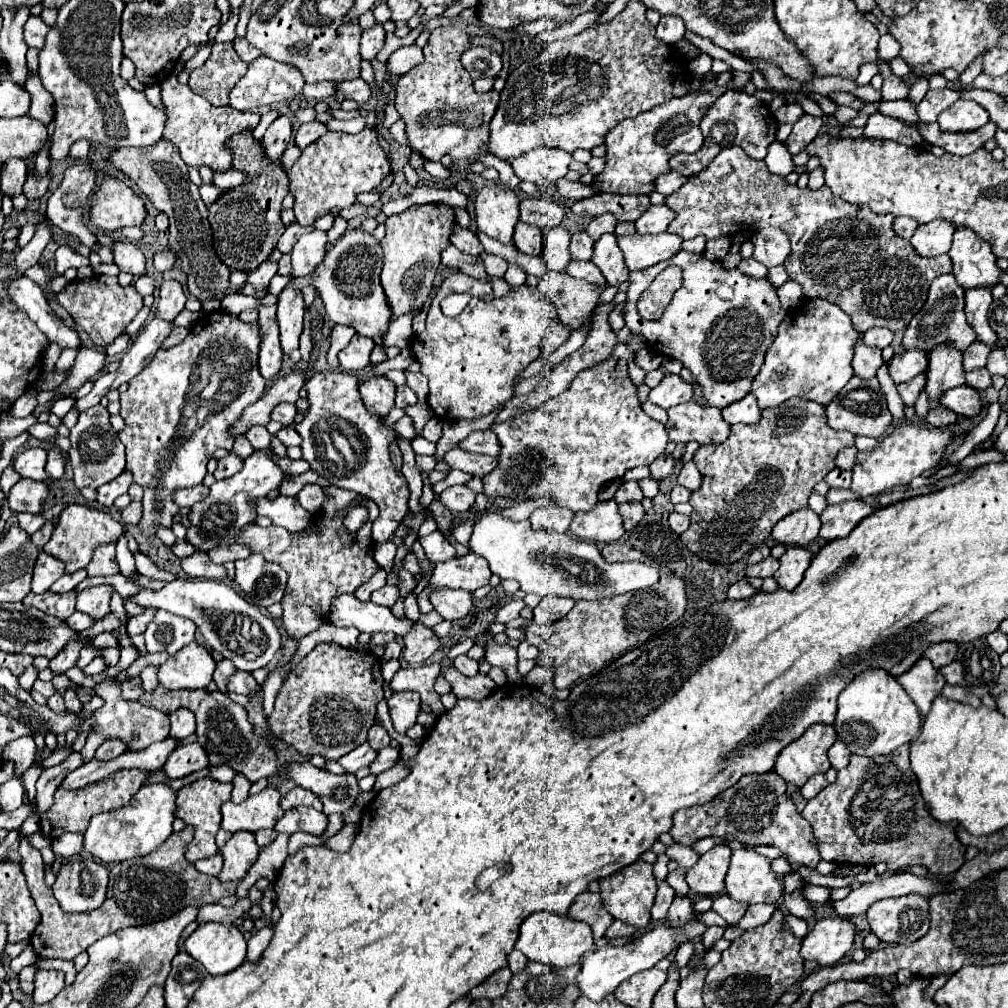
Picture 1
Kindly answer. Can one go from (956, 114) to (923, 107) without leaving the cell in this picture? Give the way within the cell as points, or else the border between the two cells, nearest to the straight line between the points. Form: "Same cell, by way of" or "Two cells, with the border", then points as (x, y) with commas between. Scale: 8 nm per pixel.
Two cells, with the border (937, 123), (938, 116), (942, 113), (942, 110), (946, 110), (948, 106), (951, 106), (952, 104), (954, 104), (955, 101), (961, 99)

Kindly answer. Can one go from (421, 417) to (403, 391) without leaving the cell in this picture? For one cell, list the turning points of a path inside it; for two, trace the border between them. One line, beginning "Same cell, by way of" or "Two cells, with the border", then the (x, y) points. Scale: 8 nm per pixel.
Two cells, with the border (405, 409), (408, 406), (414, 405), (416, 404), (416, 402), (419, 401)

